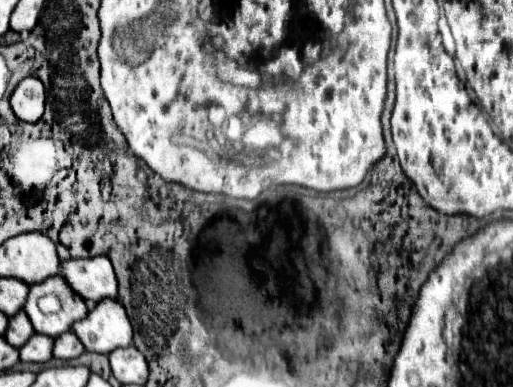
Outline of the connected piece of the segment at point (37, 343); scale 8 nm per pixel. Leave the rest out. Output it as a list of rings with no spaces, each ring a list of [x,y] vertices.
[[[34,334],[22,348],[20,348],[20,360],[24,362],[46,362],[52,358],[54,338],[46,334]]]

